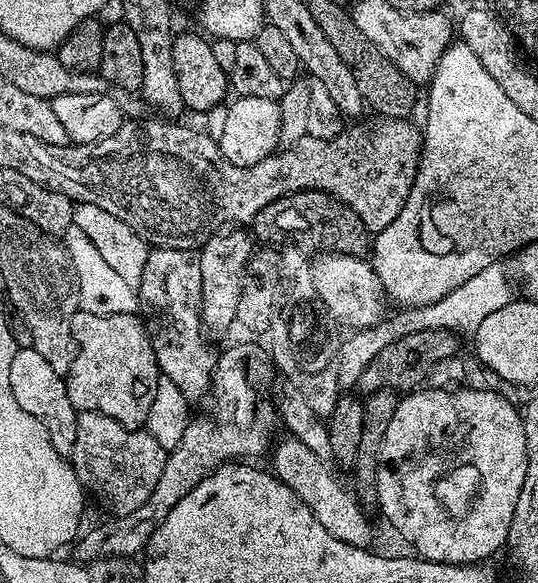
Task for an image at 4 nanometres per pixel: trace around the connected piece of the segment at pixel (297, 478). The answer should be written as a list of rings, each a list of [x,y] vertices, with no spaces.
[[[293,437],[286,438],[280,443],[278,440],[269,455],[272,463],[270,466],[277,478],[285,485],[289,485],[289,489],[293,489],[293,493],[297,493],[297,497],[301,497],[305,505],[309,505],[309,513],[313,513],[313,517],[321,521],[325,533],[333,533],[333,537],[337,537],[337,541],[345,545],[370,548],[372,546],[371,523],[367,520],[368,512],[363,504],[352,492],[350,495],[339,484],[338,477],[327,468],[328,464],[324,459],[317,457],[317,453],[313,453],[313,449],[301,445],[301,441]]]

